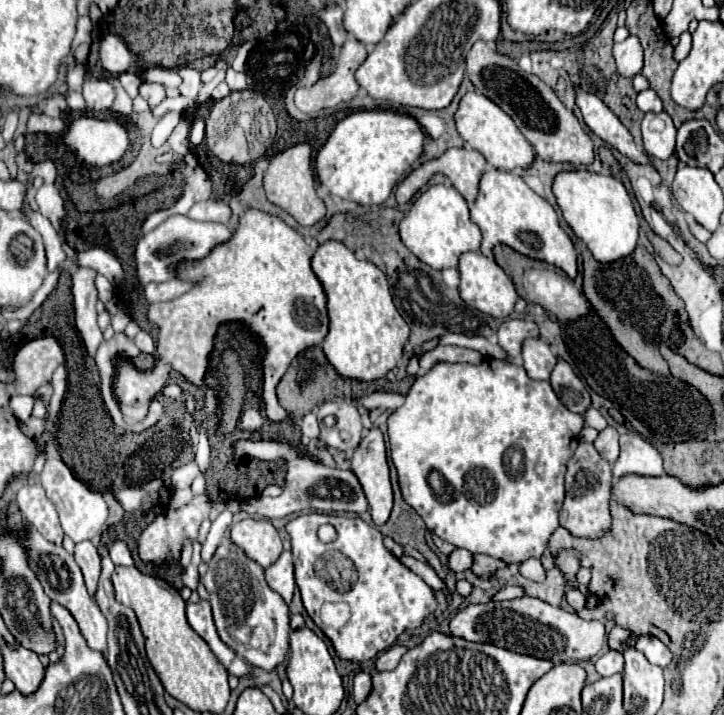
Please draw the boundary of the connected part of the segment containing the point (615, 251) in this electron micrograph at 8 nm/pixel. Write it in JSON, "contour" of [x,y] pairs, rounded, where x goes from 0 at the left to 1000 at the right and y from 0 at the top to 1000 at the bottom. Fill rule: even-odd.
{"contour":[[[785,238],[765,249],[762,269],[776,294],[779,308],[793,327],[812,344],[826,366],[848,366],[867,358],[881,338],[881,302],[873,291],[873,280],[856,252],[840,243],[823,243],[815,238]]]}

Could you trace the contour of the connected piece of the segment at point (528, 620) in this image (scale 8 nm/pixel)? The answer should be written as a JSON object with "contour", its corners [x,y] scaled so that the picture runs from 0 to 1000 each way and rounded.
{"contour":[[[721,834],[699,842],[649,845],[622,867],[622,887],[649,898],[674,898],[707,912],[762,923],[812,923],[823,917],[837,901],[831,870],[809,870],[796,859],[760,848],[751,839]]]}

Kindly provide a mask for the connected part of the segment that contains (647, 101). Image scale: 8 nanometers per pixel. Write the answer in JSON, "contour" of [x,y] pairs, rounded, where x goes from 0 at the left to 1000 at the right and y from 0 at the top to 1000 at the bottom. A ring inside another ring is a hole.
{"contour":[[[901,123],[887,126],[881,131],[881,137],[878,137],[878,145],[881,145],[881,151],[887,157],[903,157],[903,159],[912,159],[914,157],[914,143],[912,143],[909,131]]]}

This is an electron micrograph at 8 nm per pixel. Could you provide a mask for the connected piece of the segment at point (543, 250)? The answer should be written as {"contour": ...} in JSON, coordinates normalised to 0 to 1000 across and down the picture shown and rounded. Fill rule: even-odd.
{"contour":[[[685,235],[671,238],[663,249],[660,277],[649,291],[649,302],[652,310],[666,324],[666,344],[663,344],[666,355],[677,358],[685,341],[702,341],[713,352],[738,364],[751,364],[757,369],[765,369],[776,375],[787,389],[796,389],[798,361],[787,330],[773,319],[771,302],[760,288],[760,283],[743,274],[721,252],[721,246],[713,246],[710,241],[702,238],[685,238]]]}

